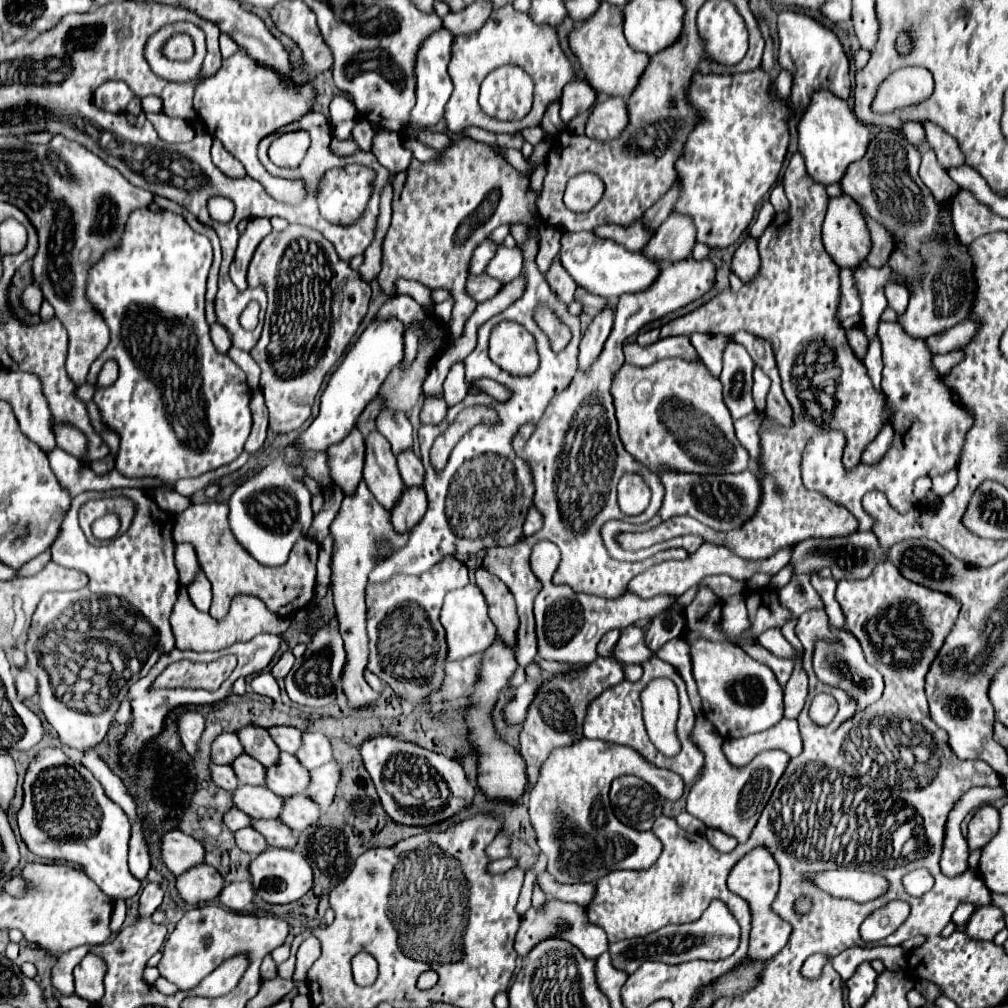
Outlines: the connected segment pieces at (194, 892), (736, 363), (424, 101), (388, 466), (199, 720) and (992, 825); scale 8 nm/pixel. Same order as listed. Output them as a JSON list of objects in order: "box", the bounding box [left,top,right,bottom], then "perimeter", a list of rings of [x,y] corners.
[{"box":[175,863,223,905],"perimeter":[[[201,863],[201,865],[195,865],[193,869],[187,869],[185,873],[181,873],[175,879],[175,887],[185,903],[199,905],[199,903],[213,901],[219,895],[221,887],[223,887],[223,879],[213,867]]]},{"box":[719,337,755,419],"perimeter":[[[727,337],[725,351],[723,351],[723,373],[719,381],[723,383],[723,397],[725,405],[731,411],[733,419],[741,419],[755,411],[751,399],[751,385],[753,385],[753,361],[745,347],[733,337]]]},{"box":[409,29,453,127],"perimeter":[[[439,29],[437,33],[431,33],[423,43],[421,49],[417,49],[417,93],[415,93],[415,105],[413,113],[409,113],[409,123],[421,125],[421,127],[435,127],[443,119],[445,105],[453,93],[453,83],[447,73],[449,53],[451,53],[453,35],[447,29]]]},{"box":[363,429,405,511],"perimeter":[[[377,429],[369,431],[365,437],[363,479],[369,485],[369,491],[387,511],[391,511],[391,507],[397,503],[397,499],[405,489],[401,475],[397,471],[395,455],[389,449],[389,443],[385,441],[385,437],[377,433]]]},{"box":[177,711,205,755],"perimeter":[[[183,711],[177,717],[177,733],[183,743],[183,749],[189,755],[195,755],[195,745],[205,729],[205,719],[199,711]]]},{"box":[969,805,999,851],"perimeter":[[[981,805],[973,819],[969,821],[969,851],[981,849],[985,843],[993,839],[999,829],[999,809],[993,805]]]}]

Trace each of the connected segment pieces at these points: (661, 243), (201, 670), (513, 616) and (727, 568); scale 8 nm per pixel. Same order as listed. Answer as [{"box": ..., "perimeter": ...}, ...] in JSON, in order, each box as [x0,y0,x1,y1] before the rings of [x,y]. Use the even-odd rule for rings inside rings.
[{"box":[643,215,695,261],"perimeter":[[[669,215],[667,221],[657,229],[657,233],[651,237],[651,241],[643,247],[645,253],[649,253],[649,257],[661,257],[661,261],[679,261],[681,257],[689,257],[695,245],[695,227],[693,223],[681,215]]]},{"box":[155,654,237,689],"perimeter":[[[230,654],[210,663],[191,663],[191,661],[177,661],[171,663],[155,681],[155,687],[189,687],[189,689],[217,689],[237,665],[237,658]]]},{"box":[477,569,517,649],"perimeter":[[[479,569],[477,581],[479,581],[477,587],[481,589],[489,605],[489,617],[497,627],[497,637],[513,649],[517,631],[517,613],[513,595],[509,593],[509,589],[505,589],[505,585],[501,585],[501,581],[497,581],[497,577],[493,577],[485,569]],[[481,575],[487,577],[487,583],[481,583]]]},{"box":[627,543,791,599],"perimeter":[[[703,543],[693,555],[689,555],[683,561],[665,561],[665,563],[659,563],[655,567],[647,569],[645,573],[633,577],[633,581],[629,581],[629,585],[627,585],[627,591],[637,593],[637,597],[641,597],[641,599],[647,599],[647,597],[655,597],[659,593],[665,593],[665,595],[677,595],[679,593],[679,595],[683,595],[689,587],[697,585],[707,575],[729,575],[735,581],[749,581],[755,573],[775,575],[781,567],[785,567],[789,563],[789,553],[791,553],[791,549],[785,549],[785,551],[779,551],[777,555],[773,555],[765,561],[743,561],[741,557],[733,555],[725,547],[719,547],[719,545],[713,545],[713,543]]]}]

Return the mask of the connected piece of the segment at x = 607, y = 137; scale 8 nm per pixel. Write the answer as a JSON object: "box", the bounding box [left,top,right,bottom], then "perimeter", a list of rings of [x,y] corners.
{"box":[585,97,627,141],"perimeter":[[[607,97],[595,105],[591,111],[585,135],[597,141],[611,141],[619,137],[619,133],[627,125],[627,109],[623,97]]]}

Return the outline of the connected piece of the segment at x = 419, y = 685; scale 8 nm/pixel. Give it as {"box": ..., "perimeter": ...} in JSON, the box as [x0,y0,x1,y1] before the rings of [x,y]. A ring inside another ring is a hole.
{"box":[367,555,467,701],"perimeter":[[[449,555],[419,577],[367,585],[367,633],[371,651],[367,669],[389,683],[401,699],[425,701],[425,697],[443,683],[447,645],[439,611],[445,595],[467,583],[467,565]]]}

